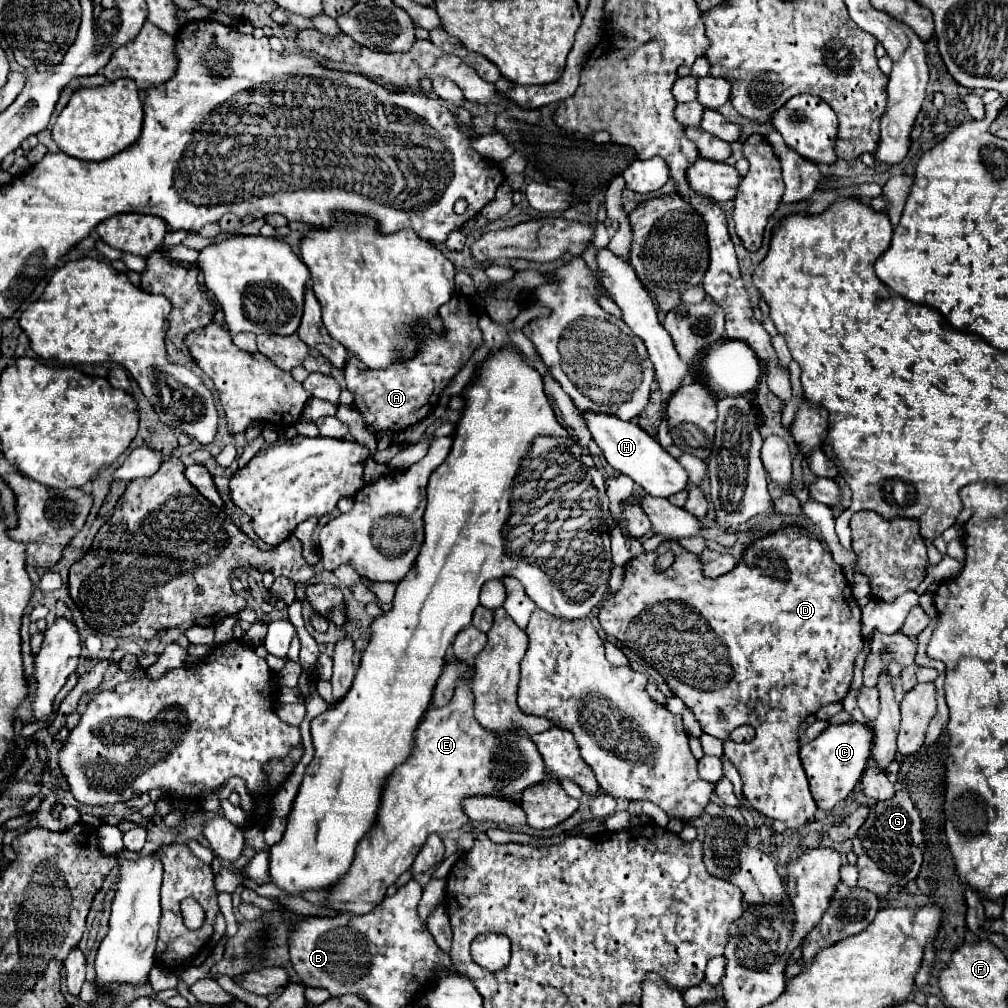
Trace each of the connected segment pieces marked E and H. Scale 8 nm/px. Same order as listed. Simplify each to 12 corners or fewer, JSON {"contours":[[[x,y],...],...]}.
{"contours":[[[470,682],[430,708],[370,836],[324,902],[368,914],[462,800],[548,778],[530,738],[474,720]],[[582,414],[606,462],[648,496],[688,486],[688,472],[634,422]]]}

